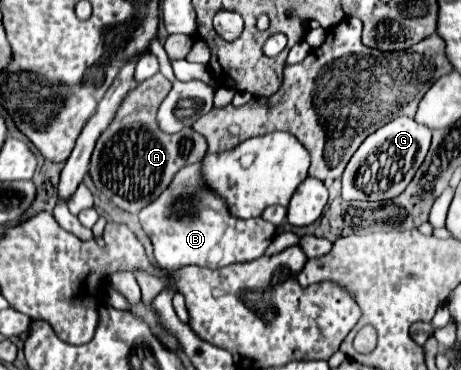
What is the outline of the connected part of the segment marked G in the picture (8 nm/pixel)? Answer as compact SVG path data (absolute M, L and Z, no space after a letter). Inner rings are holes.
M400 116L388 122L386 126L378 128L362 142L362 146L350 158L342 176L342 198L344 200L392 200L396 194L402 194L404 188L414 178L420 164L424 162L426 152L430 148L430 138L432 138L432 130L408 116ZM368 156L384 156L384 160L380 160L384 168L376 172L376 176L380 176L380 184L376 184L372 192L364 192L364 188L356 188L356 176L360 176L360 168L364 168L364 160L368 160Z

